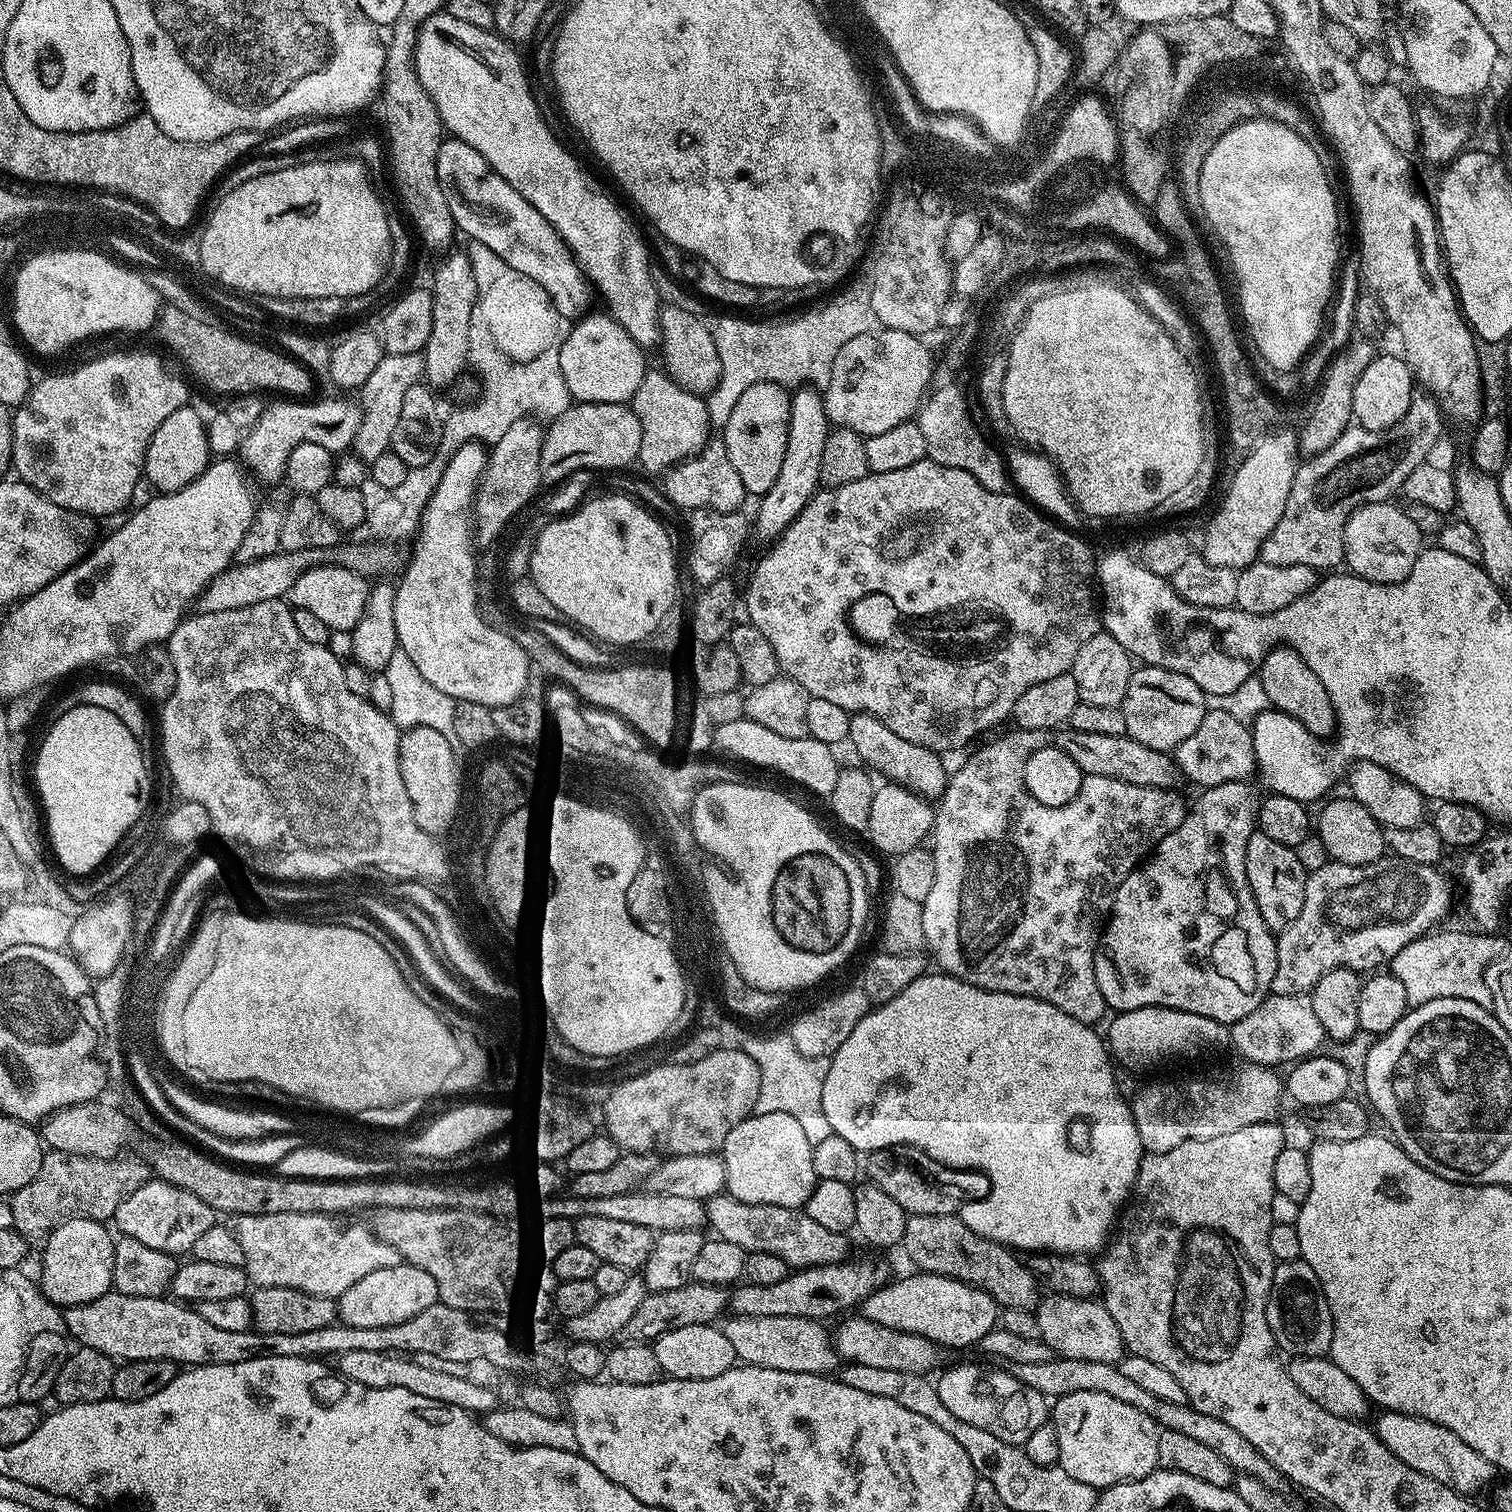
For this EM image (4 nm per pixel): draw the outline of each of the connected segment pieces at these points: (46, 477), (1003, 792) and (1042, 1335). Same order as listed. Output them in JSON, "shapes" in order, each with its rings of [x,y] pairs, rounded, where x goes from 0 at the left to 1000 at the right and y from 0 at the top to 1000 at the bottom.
{"shapes":[[[[74,233],[48,246],[32,249],[27,254],[26,252],[8,276],[8,310],[10,314],[23,325],[28,326],[34,333],[38,333],[46,339],[75,341],[87,332],[90,319],[94,317],[95,301],[102,284],[104,284],[115,271],[125,267],[125,252],[117,246],[101,233]]],[[[661,487],[659,489],[655,490],[651,495],[647,495],[646,497],[633,509],[633,511],[630,510],[629,511],[627,520],[624,522],[624,526],[621,527],[620,534],[618,537],[618,556],[619,553],[619,559],[616,559],[615,563],[616,569],[619,572],[618,573],[616,585],[615,586],[615,589],[611,592],[608,602],[608,609],[610,610],[611,624],[612,625],[612,627],[614,627],[614,628],[619,632],[620,636],[624,640],[622,641],[624,641],[626,645],[632,646],[637,649],[637,651],[644,651],[644,653],[651,653],[653,656],[665,656],[665,657],[671,657],[671,659],[683,659],[689,663],[694,663],[697,665],[700,665],[700,668],[708,671],[708,673],[710,673],[713,676],[716,676],[720,679],[724,678],[726,677],[724,675],[729,674],[730,669],[731,670],[731,665],[729,660],[729,657],[726,655],[726,649],[725,649],[725,645],[724,644],[724,639],[726,634],[726,625],[729,622],[729,612],[731,610],[731,606],[733,605],[735,599],[735,594],[738,592],[739,585],[741,585],[749,575],[751,575],[764,562],[765,558],[767,558],[771,552],[775,551],[776,548],[778,548],[781,545],[782,541],[784,540],[785,537],[786,532],[784,529],[783,530],[782,528],[779,524],[780,523],[778,522],[749,520],[745,517],[739,517],[739,515],[729,515],[728,513],[720,513],[718,513],[713,525],[708,530],[708,531],[706,531],[705,533],[700,533],[699,534],[697,533],[689,533],[681,524],[680,524],[679,520],[677,519],[677,500],[675,499],[672,500],[671,488],[669,487]]],[[[693,856],[685,863],[685,878],[687,886],[695,892],[699,897],[713,898],[718,901],[731,901],[738,903],[743,899],[743,886],[737,877],[737,873],[727,859],[708,858]]]]}

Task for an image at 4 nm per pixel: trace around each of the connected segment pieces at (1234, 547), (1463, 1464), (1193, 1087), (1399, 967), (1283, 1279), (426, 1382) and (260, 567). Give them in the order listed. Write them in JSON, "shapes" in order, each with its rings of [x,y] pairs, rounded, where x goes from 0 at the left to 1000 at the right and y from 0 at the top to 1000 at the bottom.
{"shapes":[[[[852,283],[839,284],[830,292],[830,296],[822,302],[820,310],[815,315],[815,321],[807,333],[807,337],[799,347],[795,366],[802,374],[818,377],[829,373],[833,367],[835,358],[845,348],[848,337],[853,329],[853,321],[858,309],[858,288]]],[[[927,934],[912,935],[913,940],[909,942],[909,946],[922,963],[924,963],[930,970],[954,980],[957,984],[966,988],[976,988],[978,984],[981,984],[984,981],[987,981],[987,976],[990,976],[991,972],[978,959],[972,959],[964,948],[956,946],[956,943],[951,943],[945,939],[941,939],[937,937],[931,937]]],[[[823,702],[821,704],[821,706],[817,706],[805,714],[798,714],[796,712],[791,712],[789,714],[767,714],[765,717],[758,718],[751,726],[748,726],[747,733],[750,745],[753,747],[754,757],[757,759],[757,763],[776,761],[776,758],[782,758],[782,755],[806,753],[808,750],[821,747],[821,745],[843,741],[844,735],[847,733],[847,722],[848,725],[848,712],[844,710],[846,708],[835,704]]],[[[948,615],[933,623],[919,636],[920,645],[927,649],[932,665],[948,663],[951,660],[967,660],[984,667],[987,658],[981,649],[981,643],[986,635],[993,629],[993,620],[974,616],[952,616]]],[[[863,833],[845,835],[837,861],[837,874],[843,882],[844,891],[854,898],[878,897],[881,894],[881,867],[874,851]]],[[[229,893],[229,896],[222,897],[221,902],[228,912],[233,913],[235,915],[238,915],[241,918],[271,919],[271,922],[279,922],[280,925],[287,925],[293,929],[300,929],[313,935],[322,935],[329,929],[329,919],[316,917],[315,915],[310,914],[301,909],[295,909],[293,906],[284,906],[283,904],[276,903],[274,899],[267,896],[250,893]]],[[[202,362],[196,365],[184,364],[181,368],[173,368],[163,372],[156,372],[138,386],[131,397],[132,405],[146,405],[168,401],[171,398],[190,395],[194,385],[204,376],[215,372],[216,365],[213,362]]]]}

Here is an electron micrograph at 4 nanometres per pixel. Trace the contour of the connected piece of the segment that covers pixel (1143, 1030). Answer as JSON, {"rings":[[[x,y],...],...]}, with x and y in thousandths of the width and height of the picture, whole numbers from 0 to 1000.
{"rings":[[[753,667],[736,673],[733,685],[731,683],[731,690],[735,698],[746,706],[762,706],[769,701],[775,701],[780,698],[788,701],[798,693],[812,691],[813,688],[813,683],[810,678],[802,673],[795,673],[795,671],[787,671],[776,667]]]}

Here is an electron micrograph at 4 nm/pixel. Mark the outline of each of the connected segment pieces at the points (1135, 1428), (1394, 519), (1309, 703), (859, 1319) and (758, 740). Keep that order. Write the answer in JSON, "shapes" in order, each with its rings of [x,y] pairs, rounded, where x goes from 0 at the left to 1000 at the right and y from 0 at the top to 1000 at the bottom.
{"shapes":[[[[716,919],[713,922],[705,922],[700,924],[695,932],[694,942],[698,951],[700,970],[705,972],[705,975],[708,975],[708,978],[713,978],[713,980],[718,980],[722,984],[729,985],[733,984],[735,981],[752,979],[758,975],[765,973],[766,942],[765,940],[759,934],[753,933],[745,927],[739,927],[739,925],[734,925],[734,922]]],[[[923,332],[914,333],[901,333],[896,336],[890,345],[889,351],[889,373],[894,380],[905,384],[909,386],[927,386],[935,377],[935,372],[938,370],[940,364],[940,355],[938,348],[933,345],[931,338],[925,336]]],[[[845,427],[839,431],[832,440],[831,446],[837,457],[839,466],[850,474],[856,475],[863,485],[873,489],[880,487],[884,483],[884,471],[880,464],[877,454],[863,437],[852,427]]],[[[570,869],[563,870],[558,872],[562,873],[555,874],[556,876],[554,877],[553,881],[552,878],[552,891],[556,900],[583,906],[594,906],[597,909],[609,911],[613,911],[613,907],[618,908],[620,906],[629,905],[633,901],[633,892],[626,892],[624,889],[619,889],[615,885],[610,885],[607,882],[595,881],[581,874],[575,874]]],[[[483,475],[480,479],[473,482],[472,492],[475,495],[482,497],[487,503],[492,505],[498,505],[500,508],[509,508],[511,511],[517,511],[521,516],[540,524],[544,528],[547,527],[552,521],[554,506],[550,501],[551,495],[543,489],[534,487],[530,488],[517,488],[517,485],[512,485],[512,483],[507,483],[501,478],[494,475]]]]}

